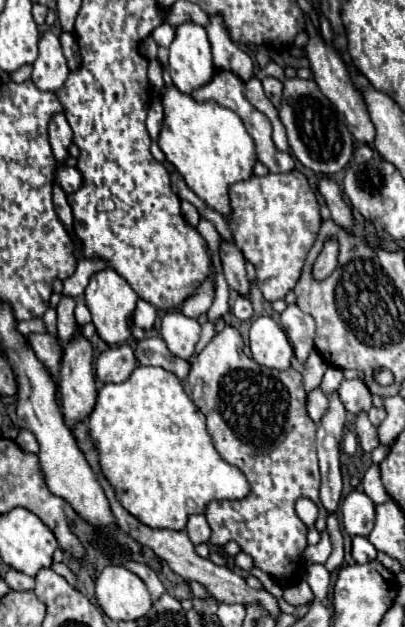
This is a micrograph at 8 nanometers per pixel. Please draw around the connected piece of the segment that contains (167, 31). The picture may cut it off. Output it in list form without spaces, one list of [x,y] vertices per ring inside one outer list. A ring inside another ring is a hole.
[[[163,22],[159,28],[155,28],[155,32],[153,32],[151,36],[153,36],[153,40],[155,40],[159,46],[165,46],[165,48],[169,48],[171,40],[175,38],[175,28]]]

